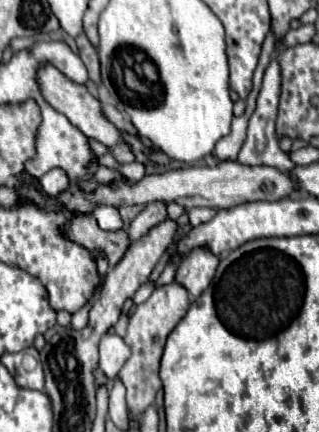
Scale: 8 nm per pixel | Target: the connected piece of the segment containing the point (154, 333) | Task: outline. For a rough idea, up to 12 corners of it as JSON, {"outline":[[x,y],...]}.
{"outline":[[173,281],[133,309],[117,375],[133,415],[163,387],[165,339],[191,301]]}

